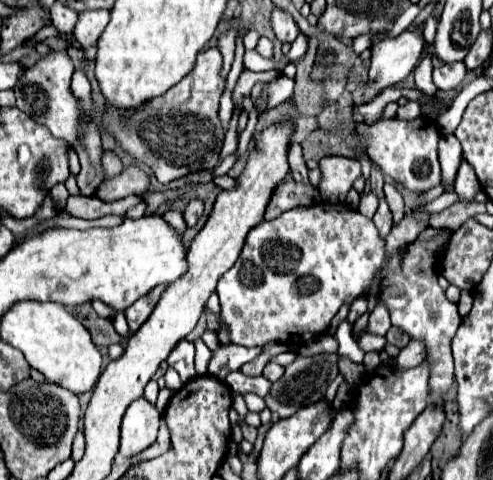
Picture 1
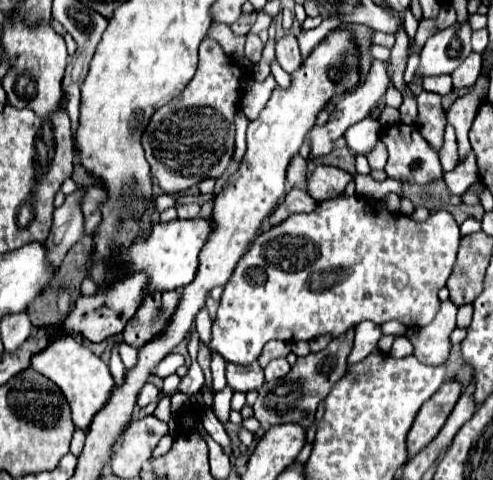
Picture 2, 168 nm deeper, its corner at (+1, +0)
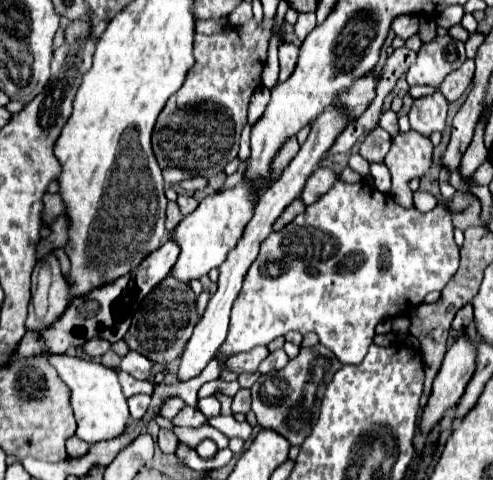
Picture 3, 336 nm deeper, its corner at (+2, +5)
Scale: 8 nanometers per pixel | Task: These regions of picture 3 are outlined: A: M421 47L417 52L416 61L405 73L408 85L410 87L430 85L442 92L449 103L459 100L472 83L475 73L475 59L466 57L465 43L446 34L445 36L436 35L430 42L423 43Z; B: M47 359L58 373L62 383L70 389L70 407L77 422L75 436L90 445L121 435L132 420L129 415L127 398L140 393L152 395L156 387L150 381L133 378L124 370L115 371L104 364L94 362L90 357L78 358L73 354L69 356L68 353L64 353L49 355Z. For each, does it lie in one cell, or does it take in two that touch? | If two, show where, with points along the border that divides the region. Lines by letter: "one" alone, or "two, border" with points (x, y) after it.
A: two, border (467, 58), (441, 81), (439, 89)
B: two, border (117, 371), (116, 377), (126, 398)

